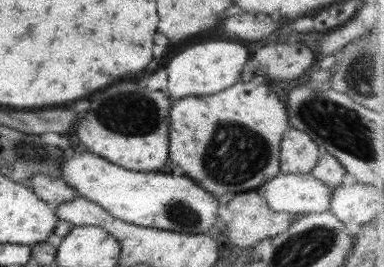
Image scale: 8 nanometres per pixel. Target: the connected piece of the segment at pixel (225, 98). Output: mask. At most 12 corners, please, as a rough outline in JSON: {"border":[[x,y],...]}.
{"border":[[239,81],[172,103],[170,162],[218,197],[281,172],[284,103]]}

